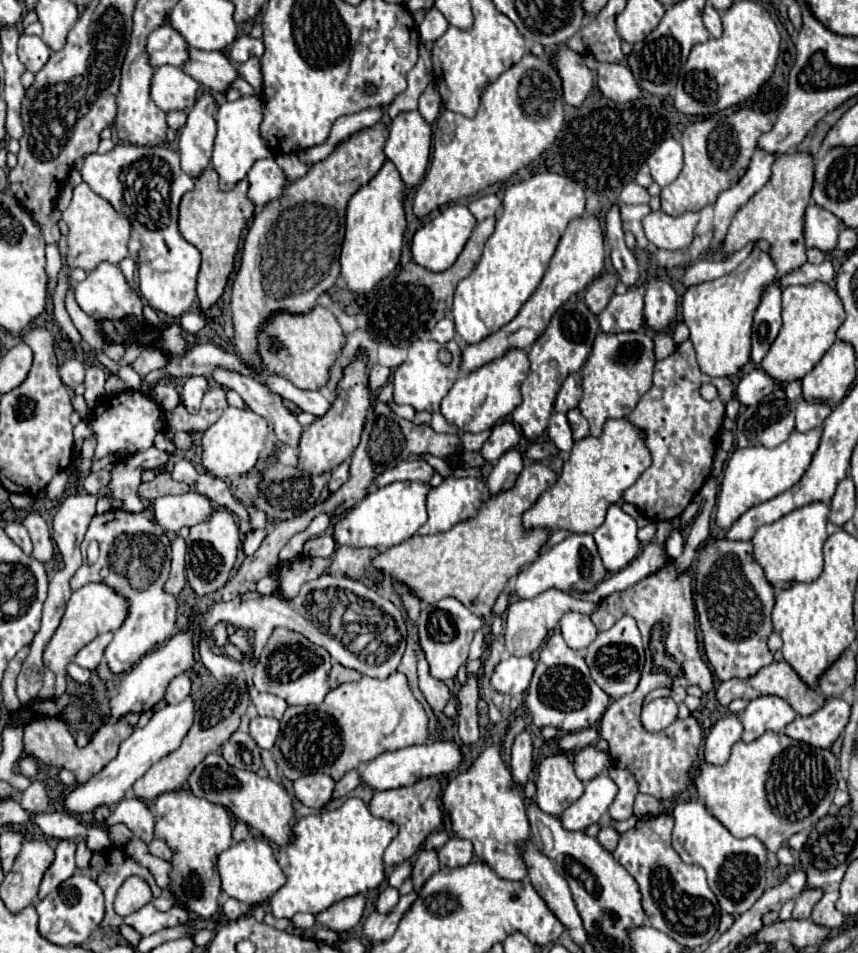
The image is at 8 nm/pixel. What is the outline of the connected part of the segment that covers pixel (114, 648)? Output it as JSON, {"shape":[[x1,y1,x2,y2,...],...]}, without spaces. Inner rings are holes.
{"shape":[[111,509,103,515,95,515,89,523,87,535,81,543,83,565,73,575,71,589,77,591,81,583,103,583,127,599,127,619,115,631,113,641,105,649,109,669,117,675,127,673,147,651,173,635,177,619,177,597,167,593,163,587,169,579,169,551,171,543,151,509,141,513],[87,539,95,539,99,543,99,559,93,565,87,561]]}

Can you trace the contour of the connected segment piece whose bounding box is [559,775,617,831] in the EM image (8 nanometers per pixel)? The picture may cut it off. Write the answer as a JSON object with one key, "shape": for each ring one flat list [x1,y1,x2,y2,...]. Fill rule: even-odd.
{"shape":[[607,775,591,779,585,785,585,793,559,815,563,829,583,831,591,823,597,823,601,815,609,809,615,795,617,795,617,785]]}

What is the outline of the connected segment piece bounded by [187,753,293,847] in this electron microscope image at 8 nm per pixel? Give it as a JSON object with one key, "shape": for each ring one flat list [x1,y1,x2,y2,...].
{"shape":[[211,753,193,769,193,773,187,779,187,785,195,797,203,797,211,803,223,805,237,821,243,821,249,827,261,831,279,847,289,843,293,821,291,795,269,777,263,779,251,771,239,771,225,763,225,759,219,753]]}

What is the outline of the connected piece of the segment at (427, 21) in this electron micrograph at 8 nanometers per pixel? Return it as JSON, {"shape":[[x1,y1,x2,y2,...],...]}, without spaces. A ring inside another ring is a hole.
{"shape":[[429,11,423,19,423,23,419,25,419,35,421,35,421,41,437,41,445,31,447,31,449,23,447,19,439,13,439,11]]}

